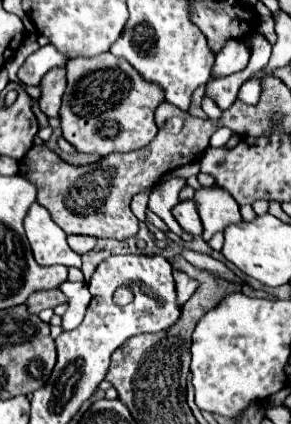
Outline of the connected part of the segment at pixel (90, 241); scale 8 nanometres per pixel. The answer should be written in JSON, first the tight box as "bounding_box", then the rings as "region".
{"bounding_box":[68,236,96,254],"region":[[[68,236],[68,244],[76,254],[86,254],[96,246],[96,238],[90,238],[90,236]]]}

